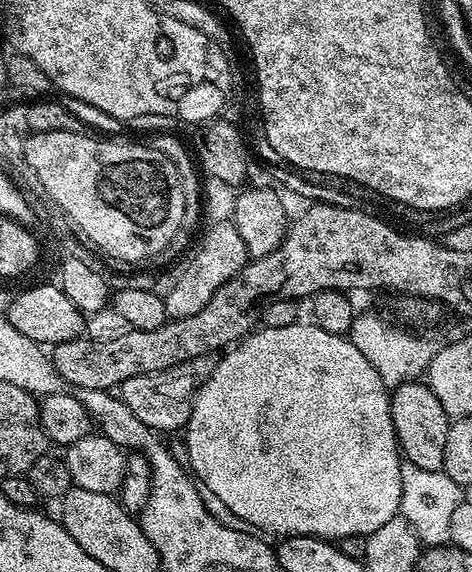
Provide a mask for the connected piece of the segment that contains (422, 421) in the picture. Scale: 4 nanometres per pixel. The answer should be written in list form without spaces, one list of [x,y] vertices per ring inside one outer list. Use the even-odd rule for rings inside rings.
[[[410,381],[392,388],[389,412],[404,462],[428,471],[442,470],[443,445],[447,445],[447,429],[451,420],[443,405],[439,405],[439,397],[435,397],[428,382]]]

